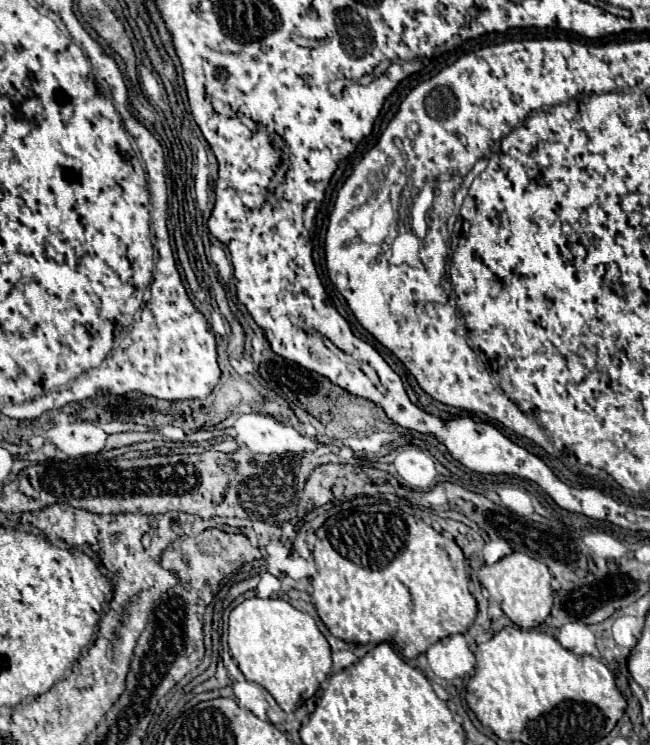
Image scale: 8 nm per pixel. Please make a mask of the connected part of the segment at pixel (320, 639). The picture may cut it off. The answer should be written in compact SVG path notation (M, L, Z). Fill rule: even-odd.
M256 596L256 598L248 598L242 604L238 604L230 612L228 646L230 646L232 658L236 660L238 668L246 676L246 680L264 686L274 696L274 700L280 704L280 708L286 712L294 712L308 698L312 698L316 694L316 690L320 688L320 684L326 682L326 678L332 672L330 644L324 638L324 634L318 630L314 618L308 616L306 612L296 610L288 600L282 600L282 598L262 600Z

